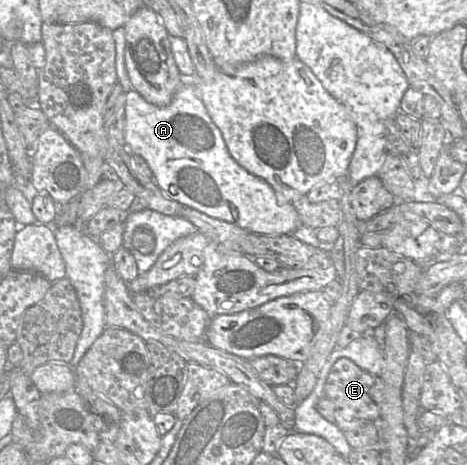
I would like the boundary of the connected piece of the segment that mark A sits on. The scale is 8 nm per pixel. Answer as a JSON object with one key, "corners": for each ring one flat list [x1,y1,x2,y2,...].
{"corners":[[185,81,171,103,158,107,147,102,137,91,126,93,125,143,131,154,141,156,149,165,154,181,163,193,183,205,210,217,239,226,255,235,287,235,301,225,292,203,279,201,274,189,263,179,249,173,231,156,219,128,214,124,195,82]]}

